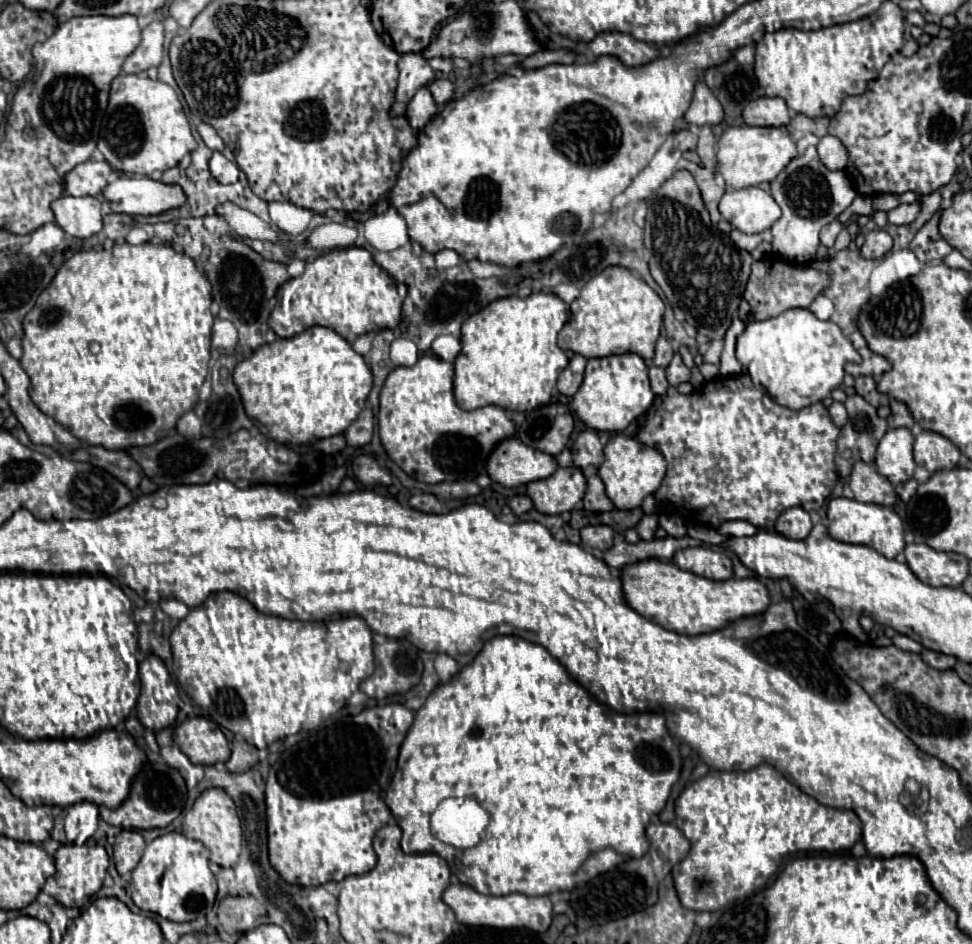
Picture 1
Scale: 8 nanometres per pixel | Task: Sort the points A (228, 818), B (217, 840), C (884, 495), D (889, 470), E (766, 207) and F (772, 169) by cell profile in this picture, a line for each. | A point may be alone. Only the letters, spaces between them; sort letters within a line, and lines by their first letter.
A B
C
D
E
F

